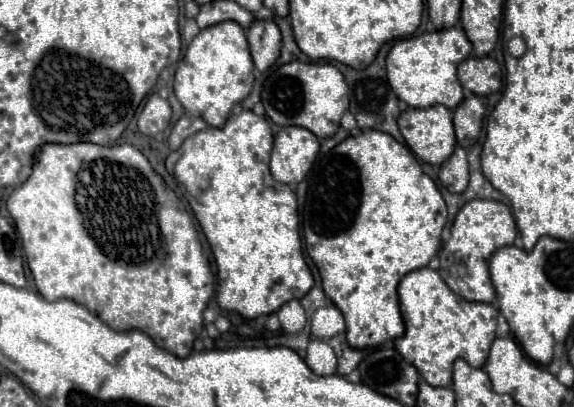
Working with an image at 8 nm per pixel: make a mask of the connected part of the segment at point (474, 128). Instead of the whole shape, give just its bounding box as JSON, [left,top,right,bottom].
[453,95,485,147]

